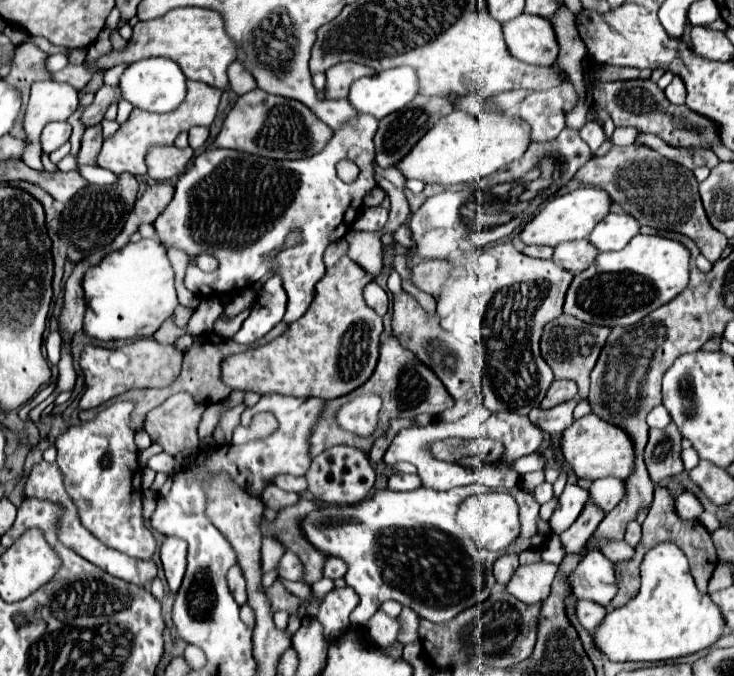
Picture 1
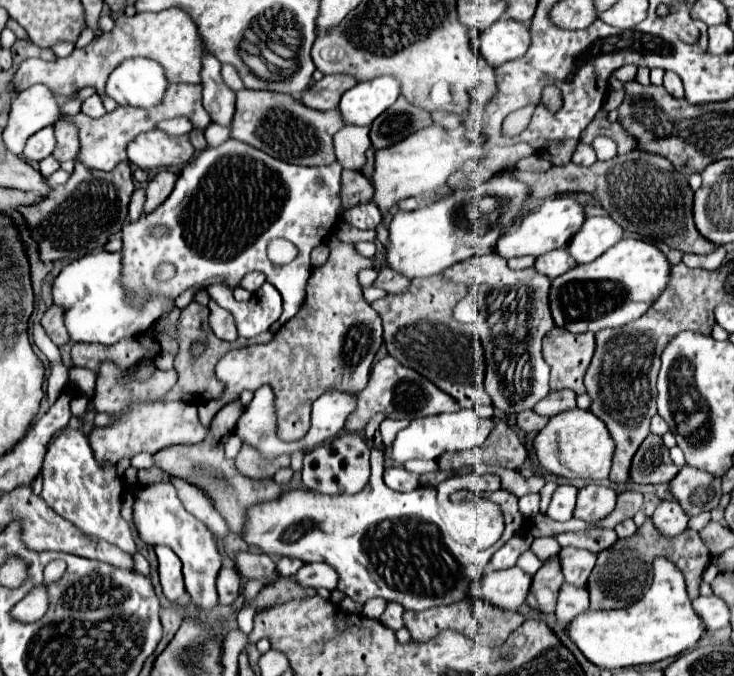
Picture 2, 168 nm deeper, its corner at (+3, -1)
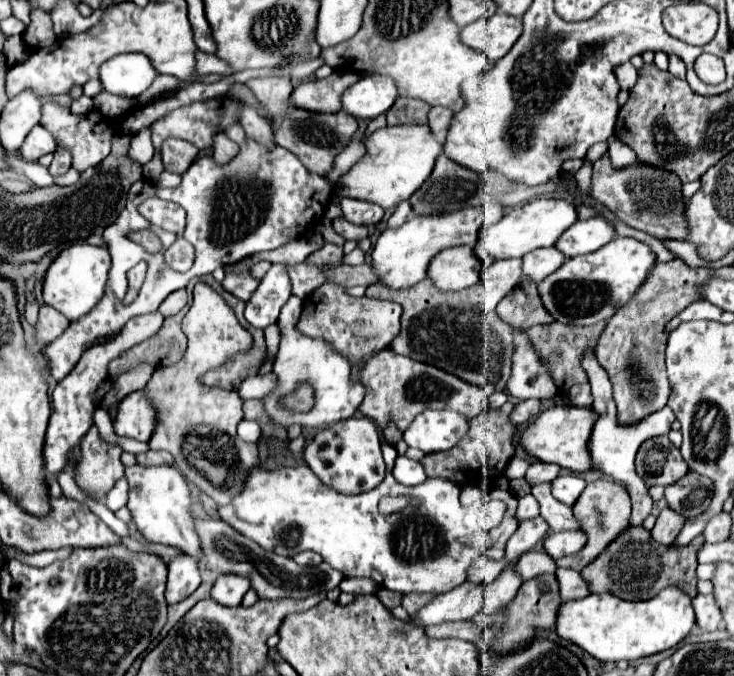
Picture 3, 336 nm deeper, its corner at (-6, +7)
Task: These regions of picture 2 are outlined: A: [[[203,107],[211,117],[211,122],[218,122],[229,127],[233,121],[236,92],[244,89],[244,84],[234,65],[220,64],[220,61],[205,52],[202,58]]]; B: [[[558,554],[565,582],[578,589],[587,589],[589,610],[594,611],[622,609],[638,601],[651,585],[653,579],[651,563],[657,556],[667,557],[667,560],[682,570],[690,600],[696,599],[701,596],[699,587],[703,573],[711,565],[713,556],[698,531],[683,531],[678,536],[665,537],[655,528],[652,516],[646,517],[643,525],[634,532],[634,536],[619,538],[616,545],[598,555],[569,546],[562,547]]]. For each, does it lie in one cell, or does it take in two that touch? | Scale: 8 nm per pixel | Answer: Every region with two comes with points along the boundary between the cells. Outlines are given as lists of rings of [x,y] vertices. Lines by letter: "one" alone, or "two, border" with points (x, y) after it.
A: two, border (221, 64), (221, 78), (235, 92)
B: two, border (597, 555), (595, 564), (587, 578), (587, 588)

